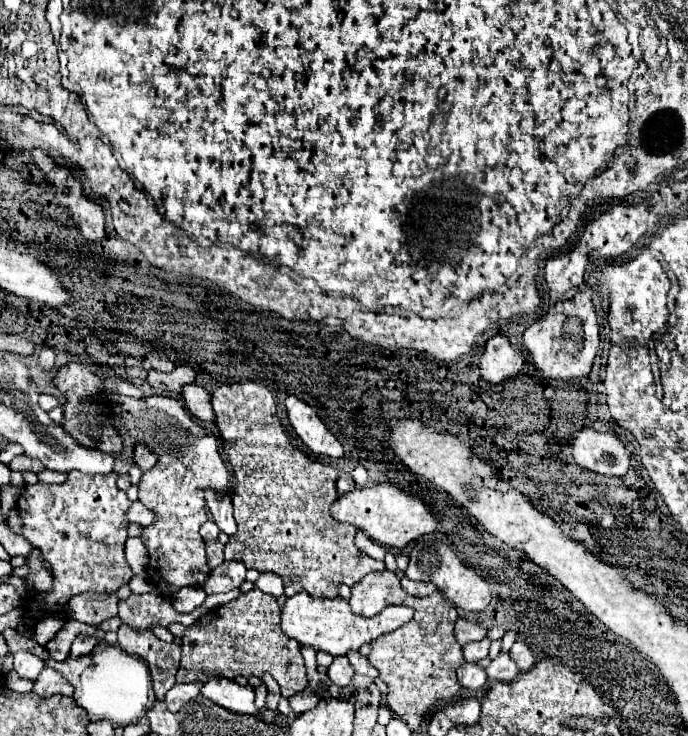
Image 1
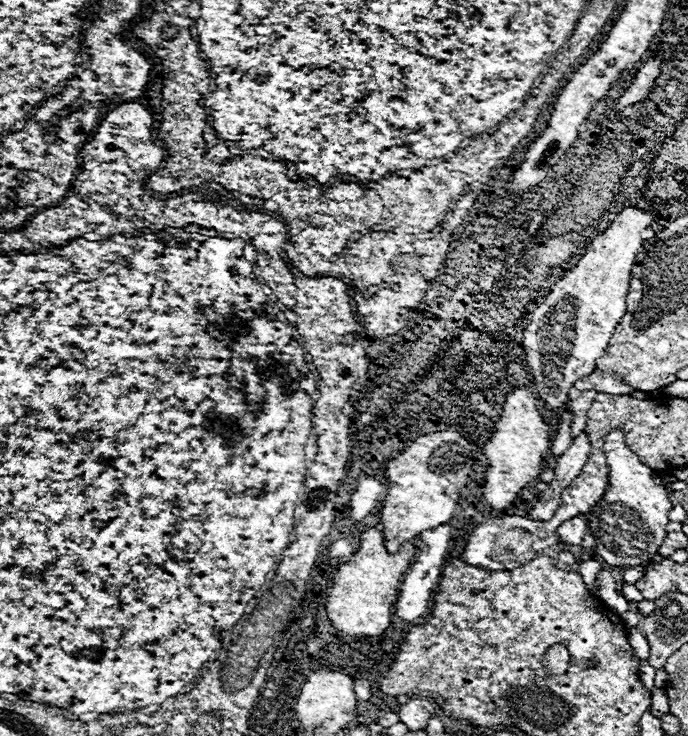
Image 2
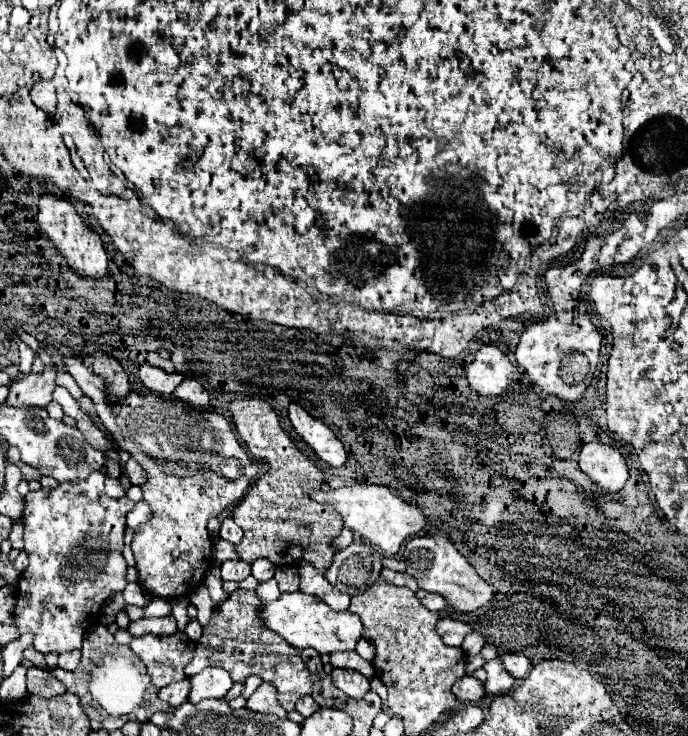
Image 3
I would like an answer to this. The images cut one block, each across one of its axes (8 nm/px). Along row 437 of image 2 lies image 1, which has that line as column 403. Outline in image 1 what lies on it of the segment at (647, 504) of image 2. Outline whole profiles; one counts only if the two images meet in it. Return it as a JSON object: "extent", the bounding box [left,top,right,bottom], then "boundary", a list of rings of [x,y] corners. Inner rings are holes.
{"extent":[282,592,412,656],"boundary":[[[298,592],[290,596],[282,608],[282,632],[288,638],[298,640],[302,646],[310,646],[316,652],[324,650],[332,656],[344,656],[352,650],[358,650],[362,644],[376,640],[382,634],[388,634],[412,618],[410,606],[388,606],[378,616],[362,618],[354,614],[344,598],[314,598],[308,592]]]}

